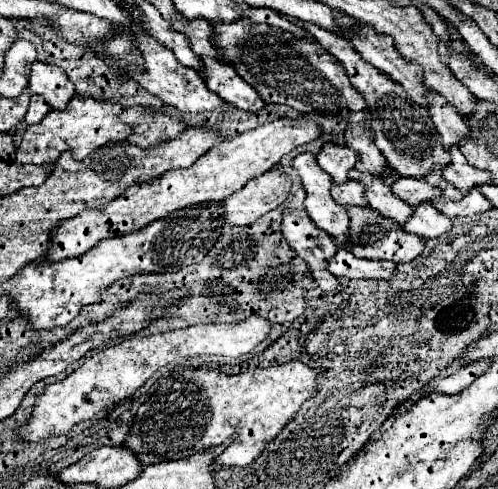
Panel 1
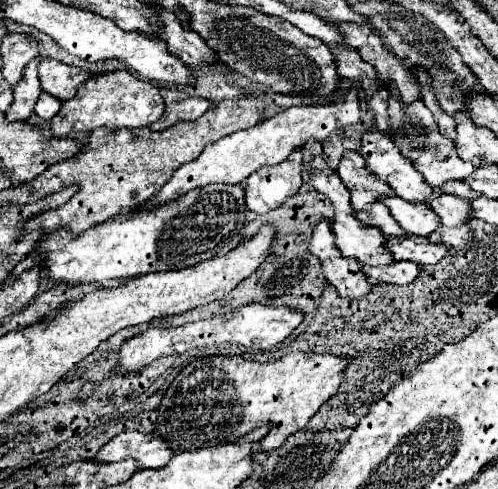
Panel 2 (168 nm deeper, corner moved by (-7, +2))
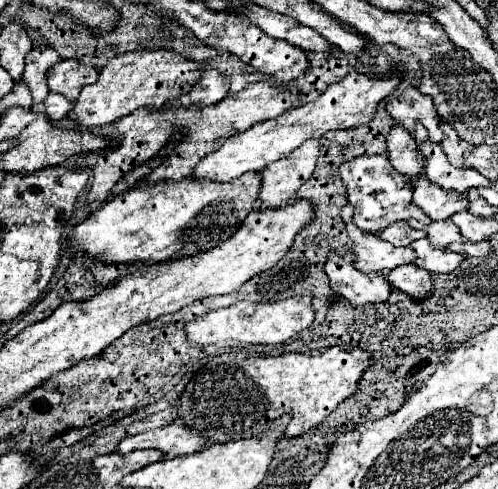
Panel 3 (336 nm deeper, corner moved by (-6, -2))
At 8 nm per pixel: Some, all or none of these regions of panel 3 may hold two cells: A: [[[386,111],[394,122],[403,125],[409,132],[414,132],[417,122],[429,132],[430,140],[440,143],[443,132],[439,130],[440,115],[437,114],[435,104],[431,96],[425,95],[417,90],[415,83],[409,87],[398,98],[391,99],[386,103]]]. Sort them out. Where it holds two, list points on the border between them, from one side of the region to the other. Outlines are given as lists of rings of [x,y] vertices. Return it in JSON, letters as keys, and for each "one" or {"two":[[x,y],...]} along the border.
{"A":"one"}

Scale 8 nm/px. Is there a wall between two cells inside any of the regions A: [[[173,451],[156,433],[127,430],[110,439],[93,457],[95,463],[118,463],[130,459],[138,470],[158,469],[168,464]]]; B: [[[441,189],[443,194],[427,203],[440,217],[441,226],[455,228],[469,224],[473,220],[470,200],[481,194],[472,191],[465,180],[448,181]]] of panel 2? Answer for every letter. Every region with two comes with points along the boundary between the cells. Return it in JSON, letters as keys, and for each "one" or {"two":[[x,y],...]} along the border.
{"A":"one","B":{"two":[[443,193],[461,196],[469,200]]}}

